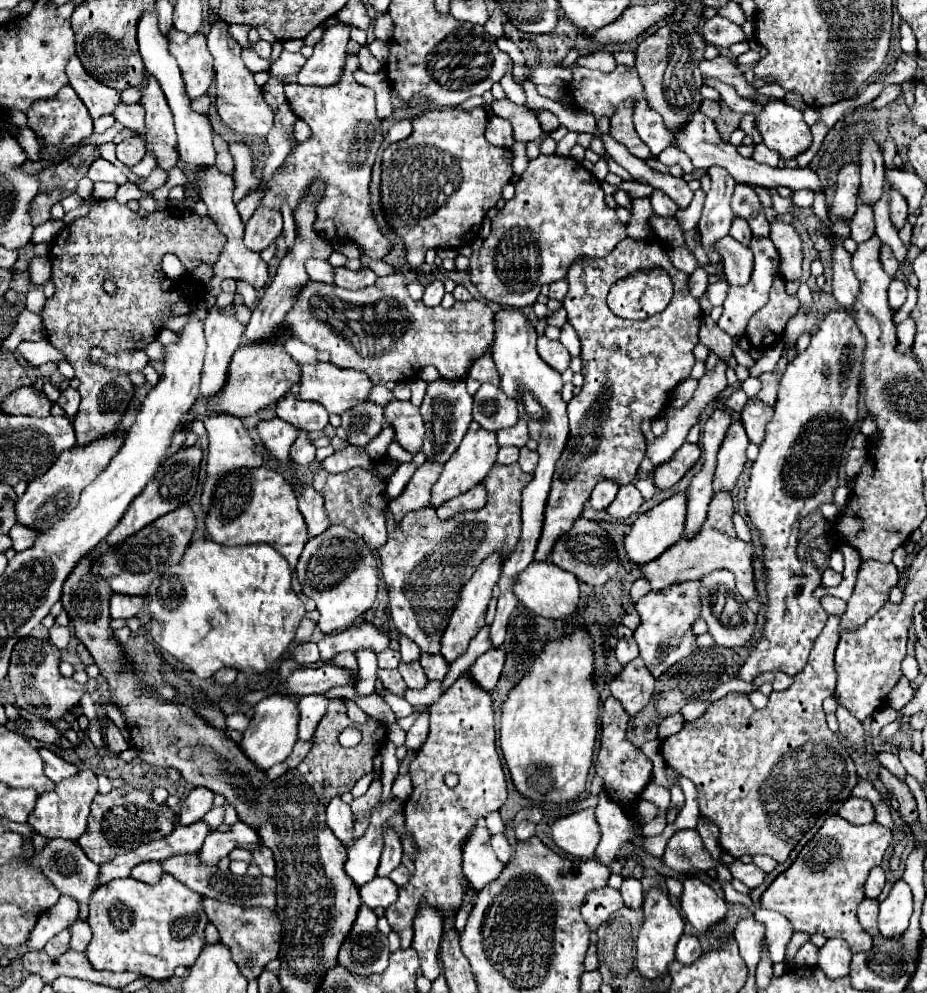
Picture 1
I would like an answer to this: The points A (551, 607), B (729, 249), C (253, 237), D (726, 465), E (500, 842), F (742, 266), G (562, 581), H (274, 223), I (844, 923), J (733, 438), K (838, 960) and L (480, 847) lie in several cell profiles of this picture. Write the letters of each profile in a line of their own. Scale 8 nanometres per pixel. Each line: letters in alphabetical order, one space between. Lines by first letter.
A G
B F
C H
D J
E
I
K
L

